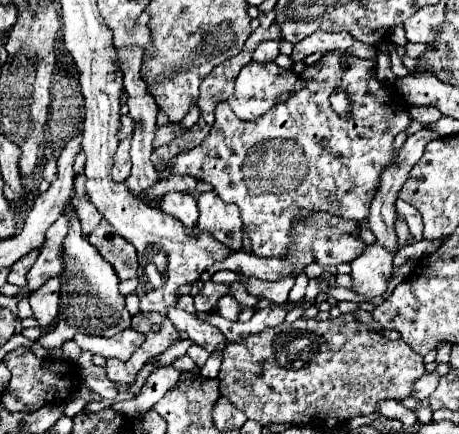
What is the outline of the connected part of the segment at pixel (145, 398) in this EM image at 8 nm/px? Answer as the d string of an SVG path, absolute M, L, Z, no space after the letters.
M164 366L164 368L158 368L156 372L152 372L148 378L146 378L146 384L140 392L140 396L136 396L134 400L130 402L120 402L120 404L114 404L112 408L116 408L116 412L132 418L134 412L142 412L142 410L150 410L164 394L166 390L174 388L176 382L180 378L180 370L172 368L172 366Z

